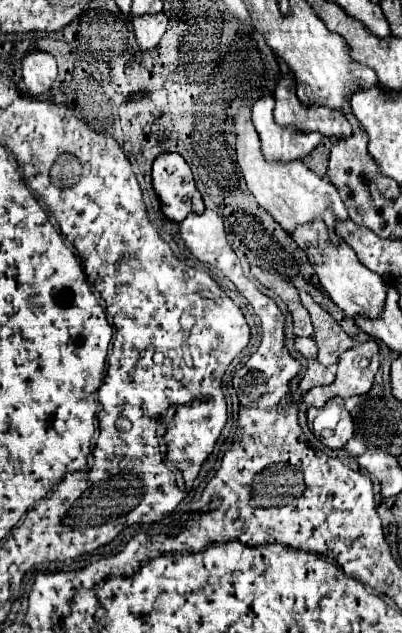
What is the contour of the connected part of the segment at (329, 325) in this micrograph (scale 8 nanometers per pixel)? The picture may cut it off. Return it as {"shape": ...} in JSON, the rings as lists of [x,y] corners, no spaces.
{"shape":[[[300,292],[300,300],[304,308],[310,312],[314,324],[314,342],[318,344],[318,360],[324,366],[332,366],[338,362],[338,356],[354,346],[354,340],[340,328],[340,324],[322,310],[308,292]]]}

